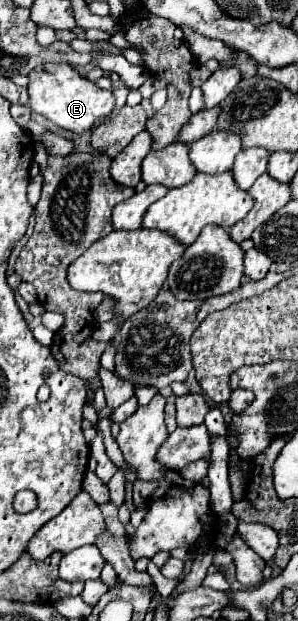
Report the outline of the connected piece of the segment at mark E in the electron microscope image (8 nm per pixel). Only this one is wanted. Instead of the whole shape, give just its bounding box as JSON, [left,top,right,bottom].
[29,64,115,134]

